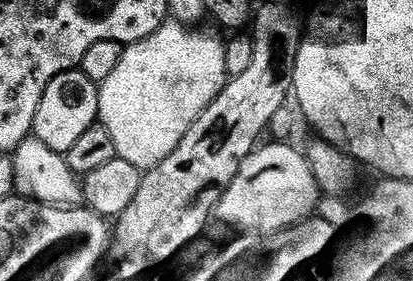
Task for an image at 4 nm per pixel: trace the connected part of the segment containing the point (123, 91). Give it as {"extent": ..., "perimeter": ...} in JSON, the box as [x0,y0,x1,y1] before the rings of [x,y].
{"extent":[98,18,229,170],"perimeter":[[[174,18],[164,19],[159,28],[153,30],[153,34],[126,45],[117,66],[113,66],[109,73],[109,78],[98,81],[98,123],[109,130],[116,157],[137,169],[146,170],[157,166],[157,162],[161,162],[161,158],[165,158],[165,154],[169,154],[169,150],[173,150],[173,146],[181,142],[185,130],[193,126],[197,114],[201,114],[201,110],[209,106],[209,102],[229,79],[223,53],[224,41],[207,32],[195,31],[199,30],[180,24]]]}

